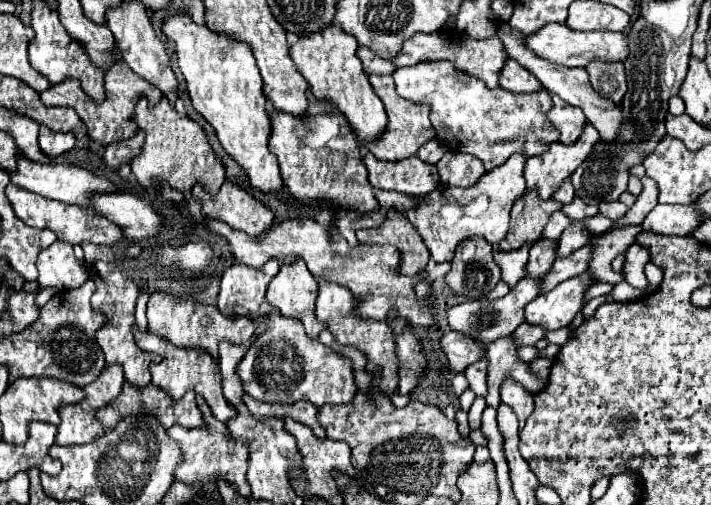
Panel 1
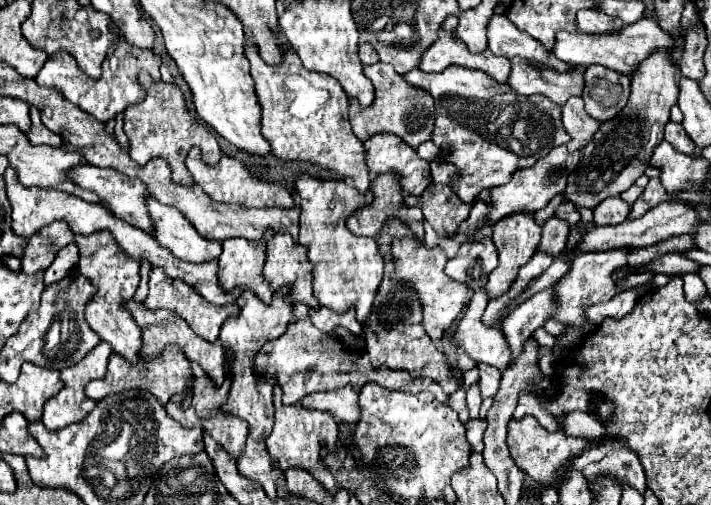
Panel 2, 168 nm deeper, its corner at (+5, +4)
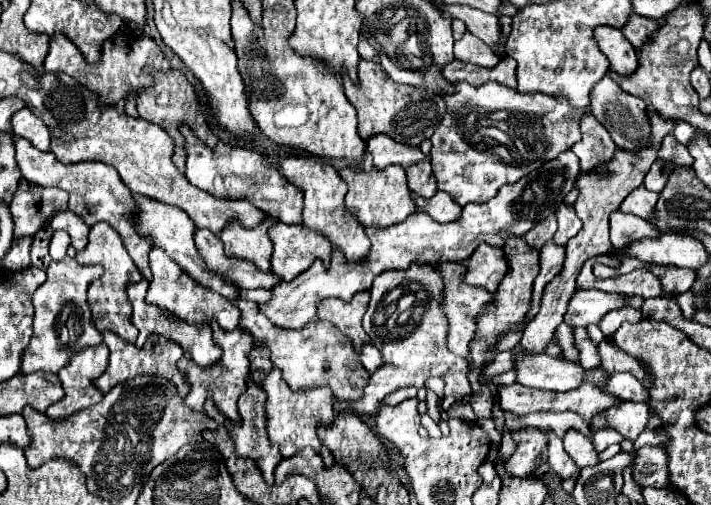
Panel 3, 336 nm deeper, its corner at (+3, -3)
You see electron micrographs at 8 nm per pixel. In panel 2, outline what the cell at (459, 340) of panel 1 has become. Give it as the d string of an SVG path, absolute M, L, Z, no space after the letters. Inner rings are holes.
M481 288L473 294L471 304L467 306L463 318L457 324L453 340L475 362L485 362L499 370L505 370L509 364L509 346L505 344L505 336L501 336L499 330L483 326L481 322L487 302L487 290Z

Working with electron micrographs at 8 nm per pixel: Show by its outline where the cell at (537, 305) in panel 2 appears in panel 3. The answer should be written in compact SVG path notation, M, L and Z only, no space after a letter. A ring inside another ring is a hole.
M575 291L575 299L571 299L565 323L571 327L587 327L597 325L609 311L625 307L627 295L605 293L605 291Z

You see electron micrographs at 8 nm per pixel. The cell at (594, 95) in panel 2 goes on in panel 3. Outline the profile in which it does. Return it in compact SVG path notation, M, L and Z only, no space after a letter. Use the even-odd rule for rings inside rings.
M605 75L593 89L591 89L591 113L607 127L611 139L619 149L625 151L639 151L641 147L649 145L651 137L651 123L649 123L649 113L647 105L643 99L633 97L625 93L609 75Z

